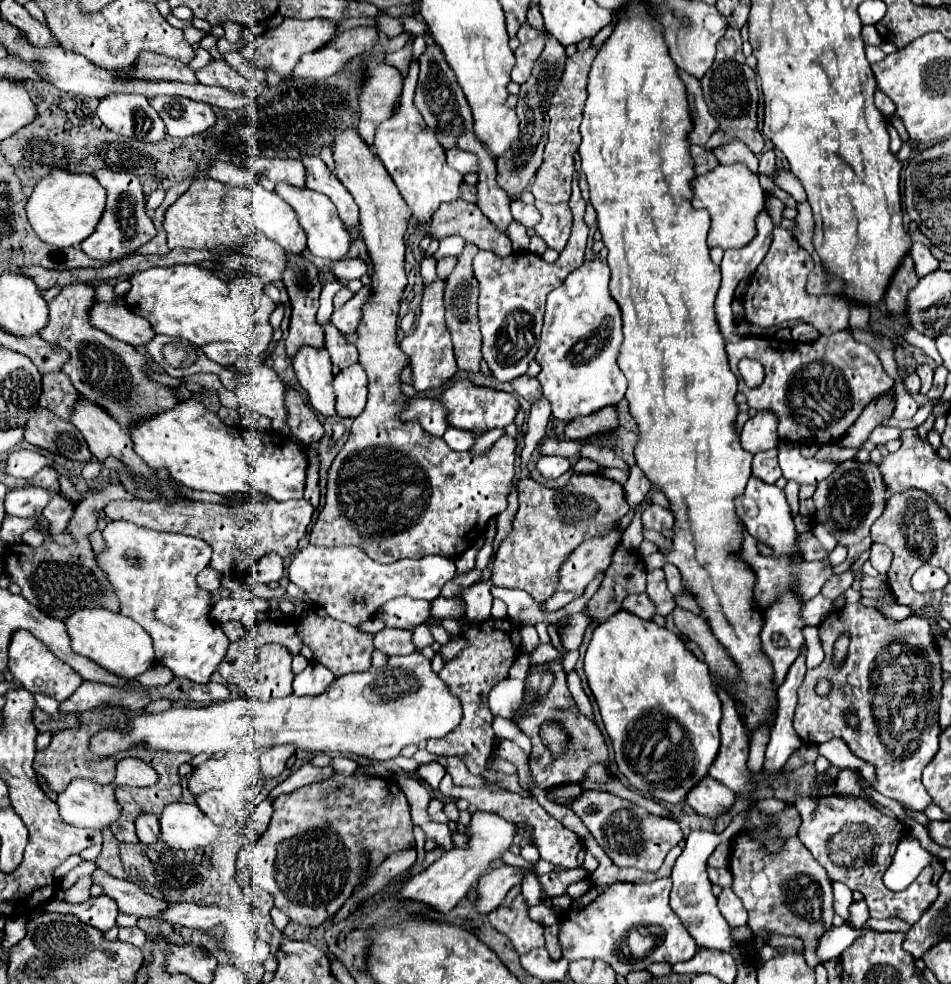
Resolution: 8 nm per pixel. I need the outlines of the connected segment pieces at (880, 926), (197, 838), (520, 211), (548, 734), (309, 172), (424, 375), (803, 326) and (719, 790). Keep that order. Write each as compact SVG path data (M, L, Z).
M869 918L868 922L861 928L863 930L874 930L878 932L904 932L907 933L911 928L899 918L890 918L885 920L876 920Z
M174 802L160 816L160 838L174 850L194 850L218 838L218 826L196 804Z
M514 198L514 200L510 202L510 208L512 208L514 220L522 222L526 228L532 228L532 226L540 220L540 212L536 210L536 206L524 204L520 198Z
M544 724L542 726L542 732L540 732L544 744L552 750L552 754L560 754L564 752L564 746L566 746L566 734L556 726L556 724Z
M300 156L300 162L306 168L306 186L310 190L326 194L334 206L338 208L338 214L348 228L358 224L358 208L348 190L336 180L336 176L328 170L328 166L322 162L320 156Z
M436 278L432 286L424 288L420 318L418 318L416 326L412 328L412 332L408 336L404 336L404 340L400 342L400 348L408 356L408 366L412 370L412 388L418 392L438 388L440 384L444 384L446 380L450 380L458 372L454 352L452 352L450 332L444 322L442 290L444 290L444 280L440 280L440 278Z
M799 323L791 328L792 339L795 342L814 342L820 336L819 332L807 323Z
M706 776L706 780L702 780L700 784L696 784L688 796L686 802L700 814L714 818L726 810L732 808L734 804L734 796L732 792L728 792L728 788L724 788L724 784L712 780L710 776Z

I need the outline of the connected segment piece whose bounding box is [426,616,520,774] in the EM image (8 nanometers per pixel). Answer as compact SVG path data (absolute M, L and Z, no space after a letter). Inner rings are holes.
M490 616L488 620L480 624L472 624L464 632L466 646L462 648L462 652L456 658L448 660L442 672L438 674L444 680L444 684L448 684L448 690L454 692L454 696L462 704L462 722L452 734L442 736L440 740L428 740L426 750L436 756L458 756L466 764L470 774L482 774L486 770L486 760L492 754L494 732L490 724L494 716L490 714L486 706L486 696L496 682L506 678L512 662L516 660L520 652L518 630L520 630L520 624L514 624L514 620L508 616L506 618Z

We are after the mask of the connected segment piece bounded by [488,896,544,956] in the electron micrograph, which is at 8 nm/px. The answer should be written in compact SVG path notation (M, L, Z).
M518 896L510 904L508 910L510 912L502 912L502 908L498 908L498 910L490 912L488 918L490 918L492 926L496 930L504 932L512 940L512 944L520 956L528 954L534 948L542 948L544 946L544 928L542 928L542 924L530 920L524 898Z

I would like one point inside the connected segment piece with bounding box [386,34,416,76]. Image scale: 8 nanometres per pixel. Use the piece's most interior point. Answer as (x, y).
(401, 59)

